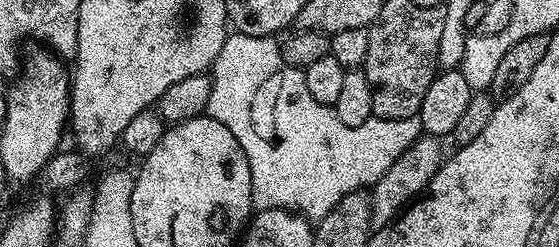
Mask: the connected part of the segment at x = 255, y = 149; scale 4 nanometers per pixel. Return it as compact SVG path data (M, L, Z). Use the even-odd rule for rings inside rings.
M227 34L224 45L220 49L220 53L214 62L212 78L214 84L212 85L212 94L208 97L206 115L211 119L220 121L220 125L224 125L224 129L228 129L228 133L232 133L232 137L236 137L240 149L244 149L244 157L248 157L248 169L252 173L252 204L258 211L267 211L268 209L296 211L300 215L305 215L306 218L311 221L317 221L324 218L328 213L332 213L332 209L345 195L351 195L354 191L370 189L370 186L375 182L374 191L371 190L369 192L370 221L375 228L385 227L386 224L393 223L394 220L398 218L400 212L411 200L421 196L423 192L425 192L426 188L430 186L432 177L440 170L444 162L442 147L438 144L441 142L439 142L437 138L421 137L422 139L418 139L418 135L421 136L423 134L423 129L422 122L418 119L417 115L404 117L400 121L376 119L372 117L368 121L364 121L364 125L356 125L355 127L344 125L344 121L340 121L340 117L336 117L333 107L325 107L323 103L316 101L316 97L312 97L312 93L308 93L305 74L303 74L299 68L290 67L286 64L277 38L268 35Z

